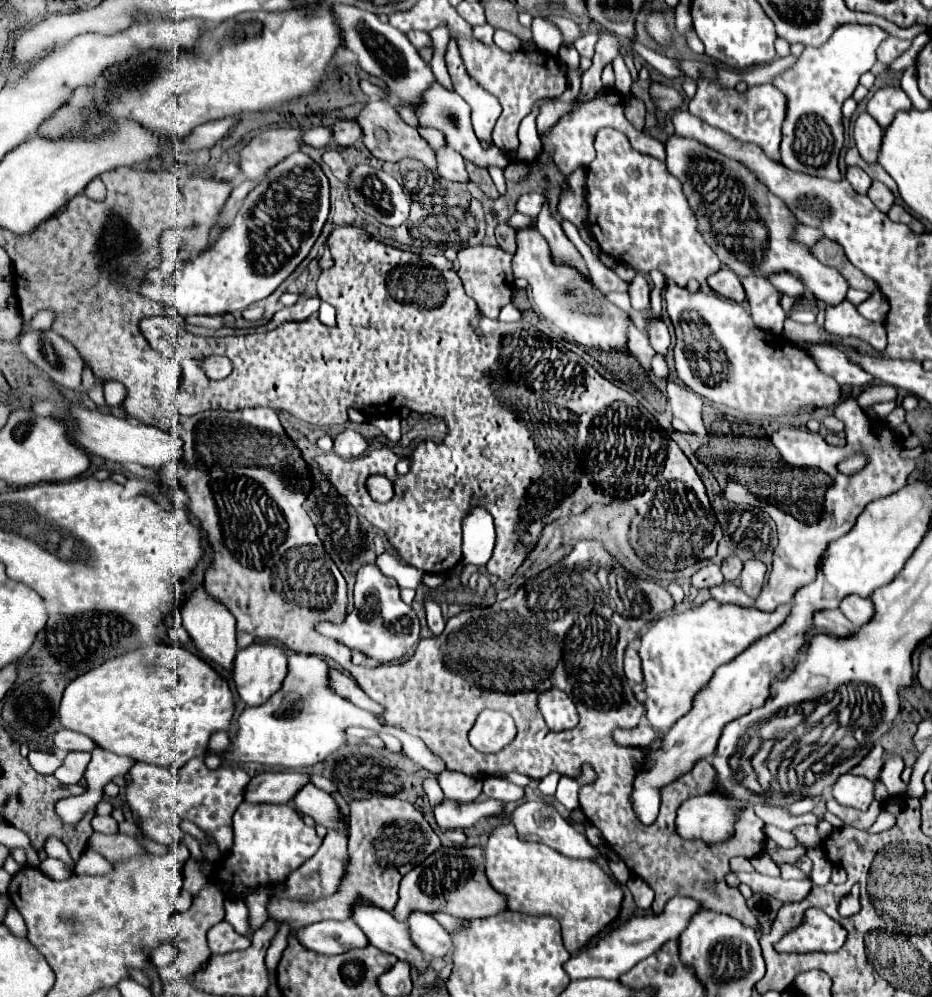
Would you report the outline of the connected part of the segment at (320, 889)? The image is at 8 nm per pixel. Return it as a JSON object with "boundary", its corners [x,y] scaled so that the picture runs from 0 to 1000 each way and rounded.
{"boundary":[[[352,835],[341,855],[328,863],[320,873],[315,873],[307,883],[307,893],[300,899],[324,901],[356,897],[369,879],[371,869],[371,839],[365,835]]]}

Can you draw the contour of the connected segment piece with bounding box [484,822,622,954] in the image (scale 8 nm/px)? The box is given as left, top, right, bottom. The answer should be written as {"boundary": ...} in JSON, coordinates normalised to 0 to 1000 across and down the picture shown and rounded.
{"boundary":[[[549,824],[536,826],[526,835],[519,855],[521,855],[521,879],[534,895],[541,895],[545,899],[545,911],[552,915],[573,919],[594,919],[603,929],[605,949],[612,957],[620,955],[637,937],[642,937],[648,929],[652,929],[665,915],[667,891],[663,891],[665,887],[652,875],[648,875],[644,867],[637,867],[635,863],[607,861],[605,857],[588,851],[586,847],[562,845],[556,841],[556,835]]]}

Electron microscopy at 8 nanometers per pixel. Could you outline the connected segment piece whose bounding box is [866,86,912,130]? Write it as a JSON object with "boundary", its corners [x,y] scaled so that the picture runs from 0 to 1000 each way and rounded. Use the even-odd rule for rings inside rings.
{"boundary":[[[948,86],[946,90],[942,90],[942,92],[933,98],[929,110],[931,110],[933,116],[944,124],[944,128],[951,130],[951,128],[957,124],[961,112],[966,112],[966,110],[976,110],[976,108],[979,108],[979,102],[976,102],[976,98],[970,94],[970,90],[966,90],[966,88],[961,88],[961,86]]]}

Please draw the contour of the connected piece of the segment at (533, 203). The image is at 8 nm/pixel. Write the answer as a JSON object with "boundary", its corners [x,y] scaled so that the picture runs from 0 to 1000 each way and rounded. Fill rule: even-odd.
{"boundary":[[[569,193],[569,195],[560,195],[560,197],[556,199],[554,211],[560,213],[560,215],[564,215],[564,217],[569,217],[571,221],[575,221],[582,205],[584,205],[584,197],[577,195],[577,193]]]}

